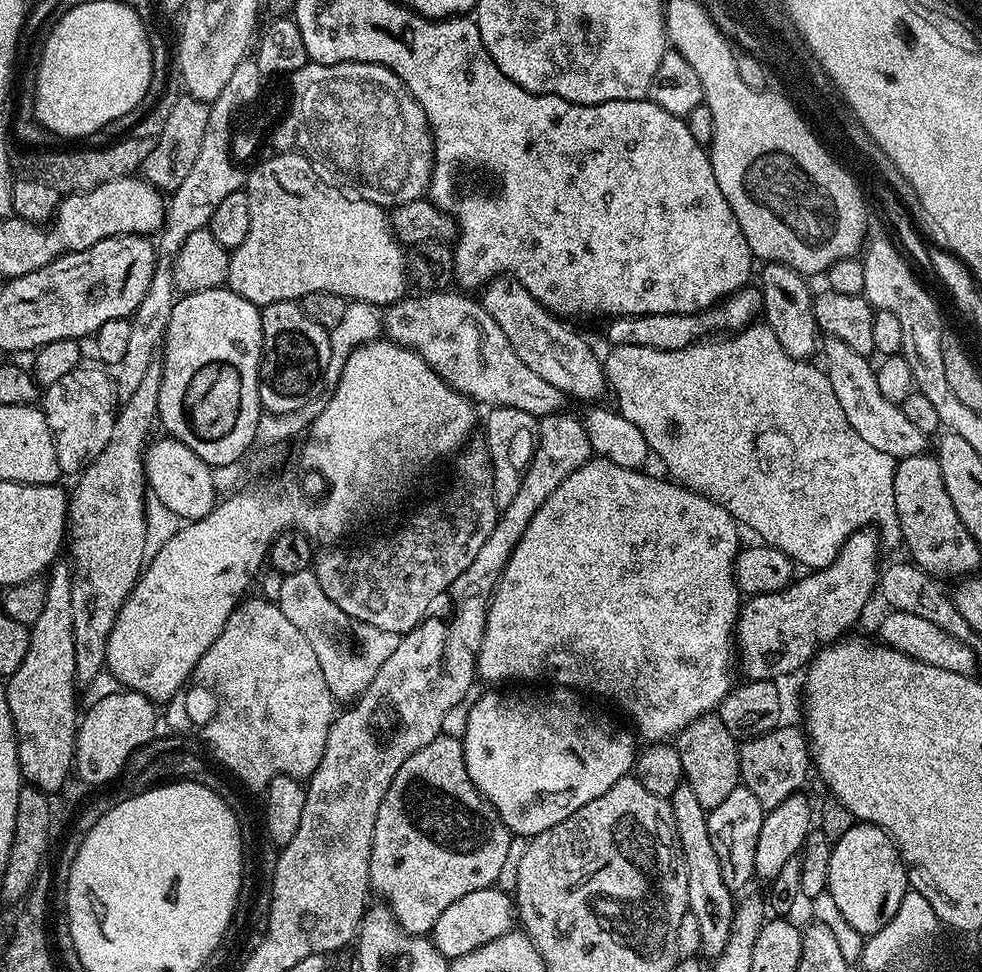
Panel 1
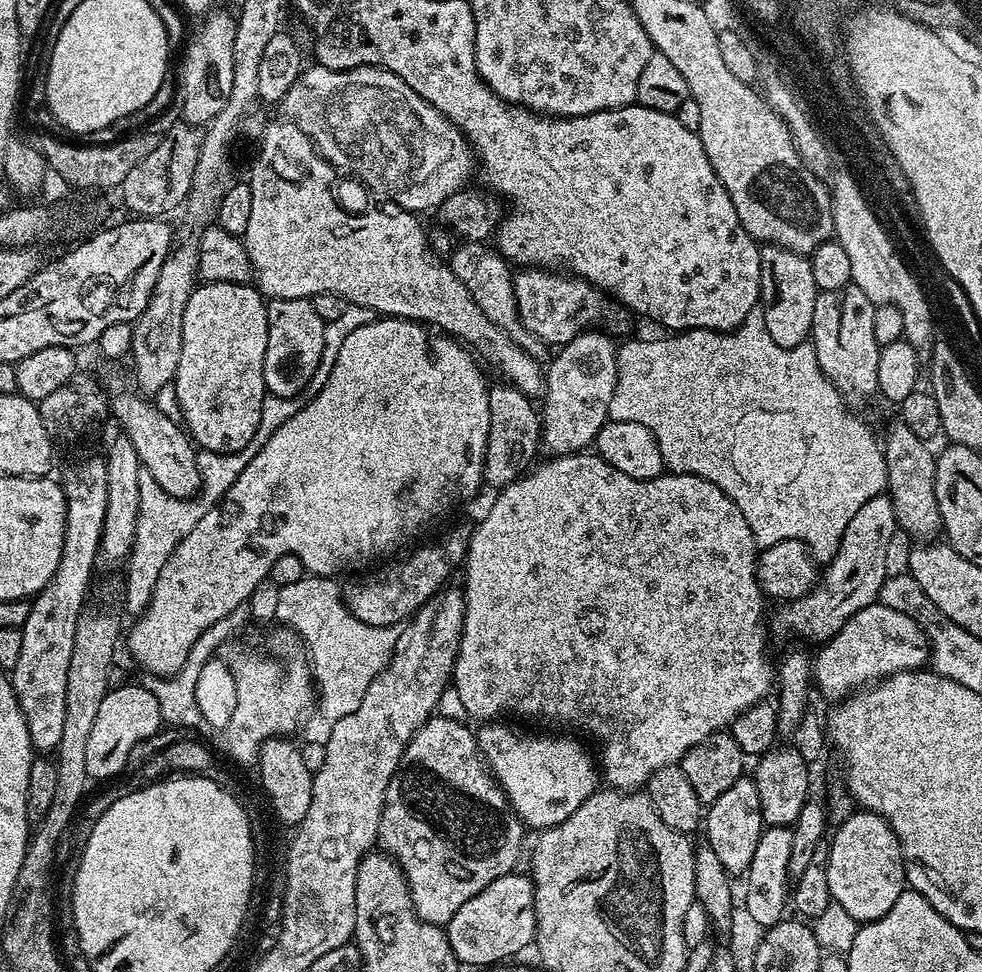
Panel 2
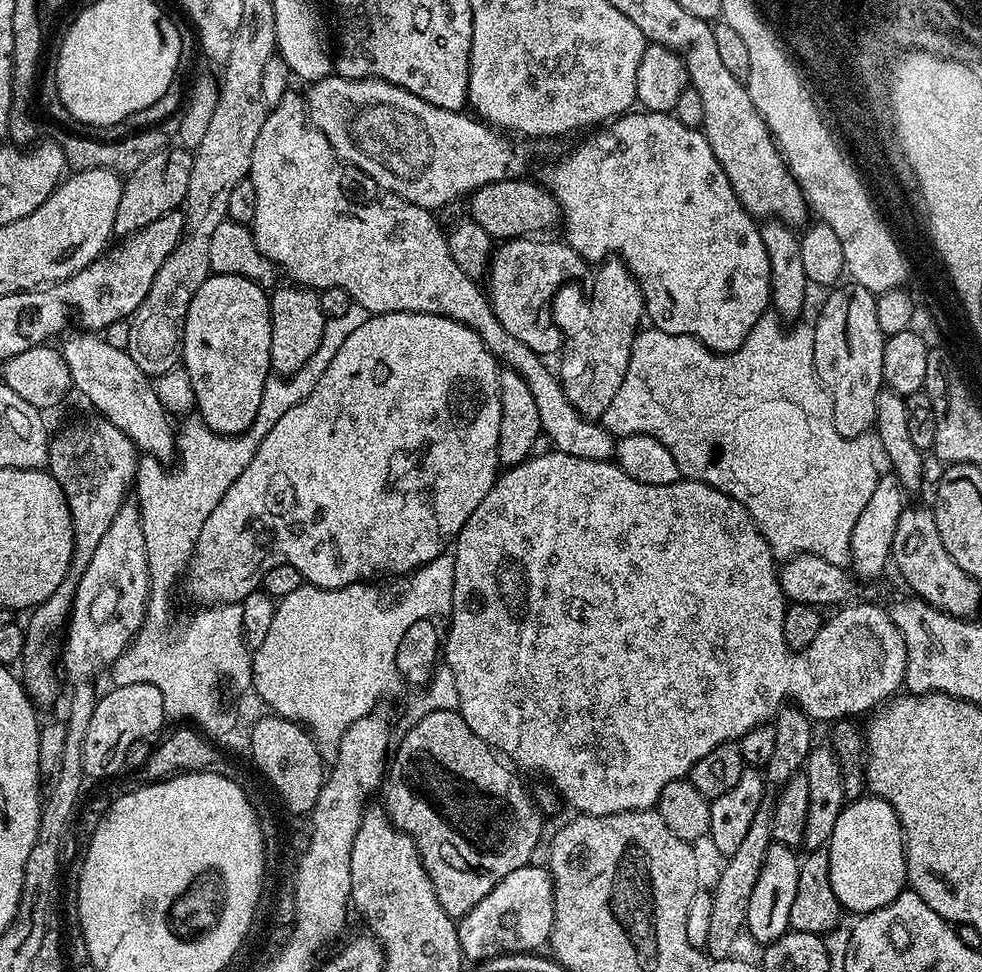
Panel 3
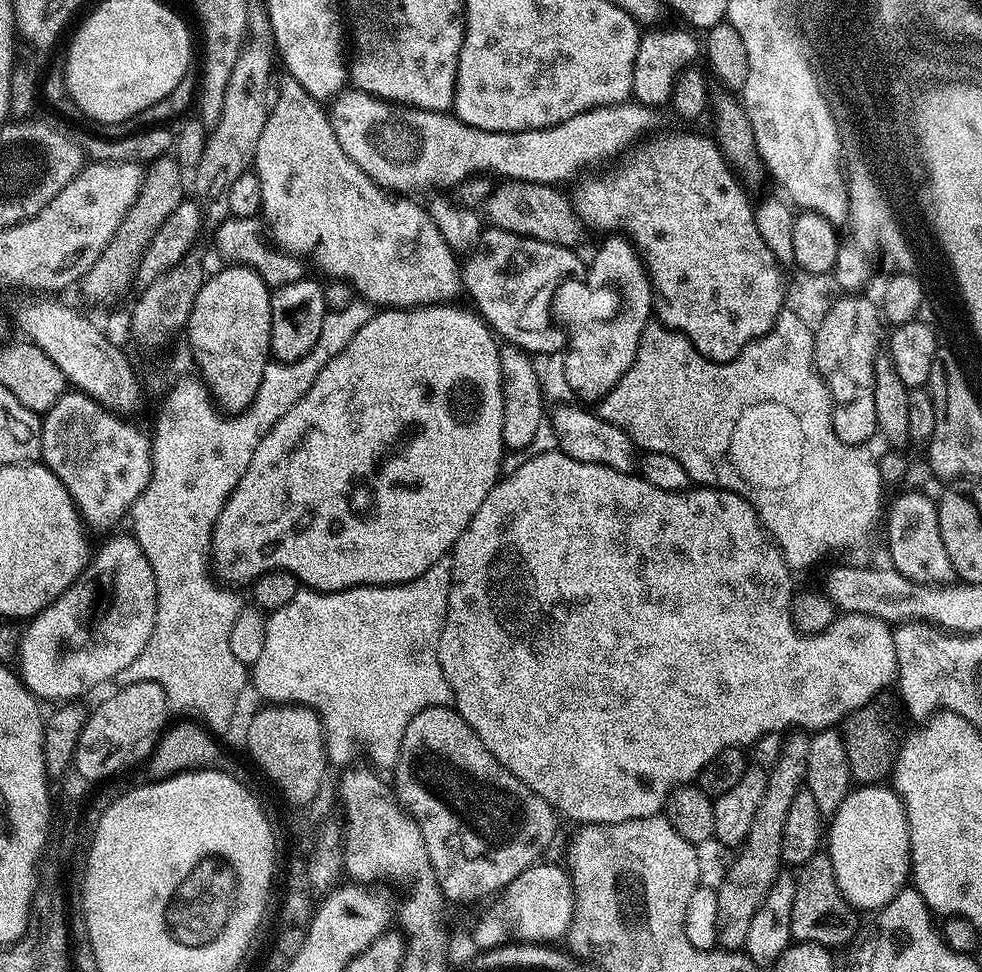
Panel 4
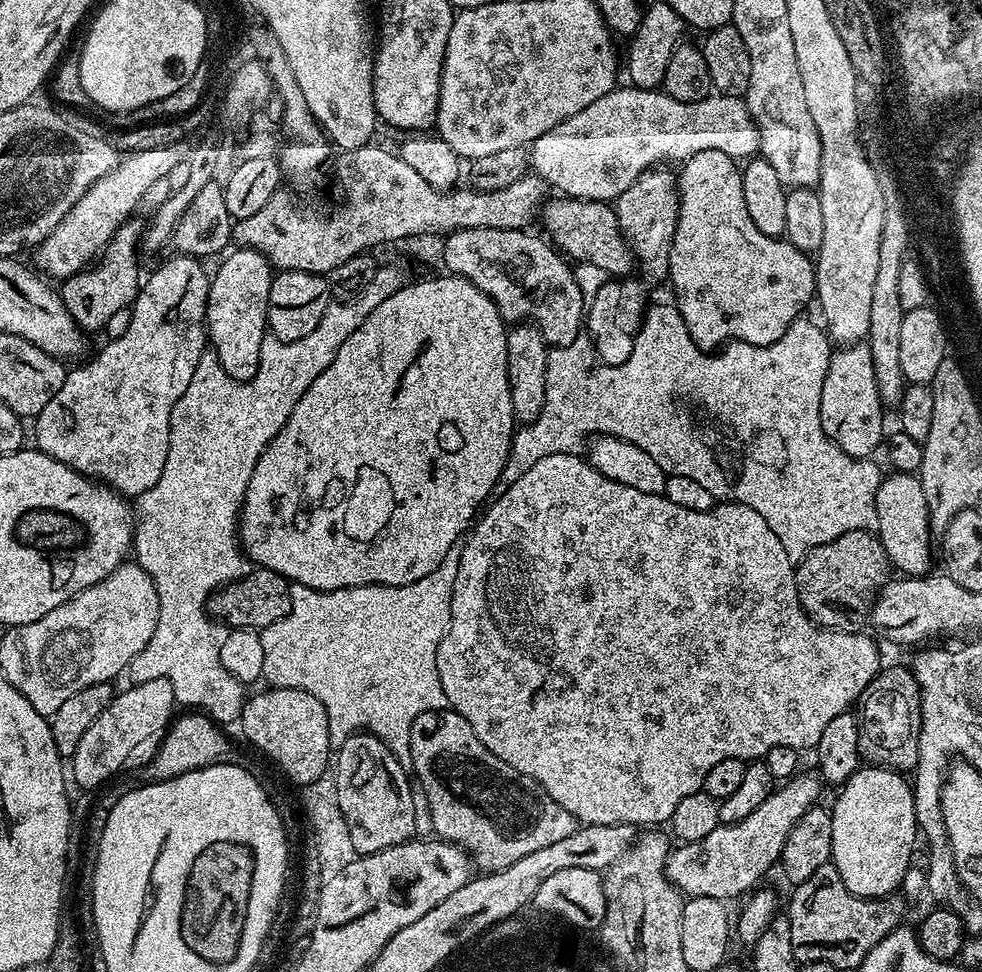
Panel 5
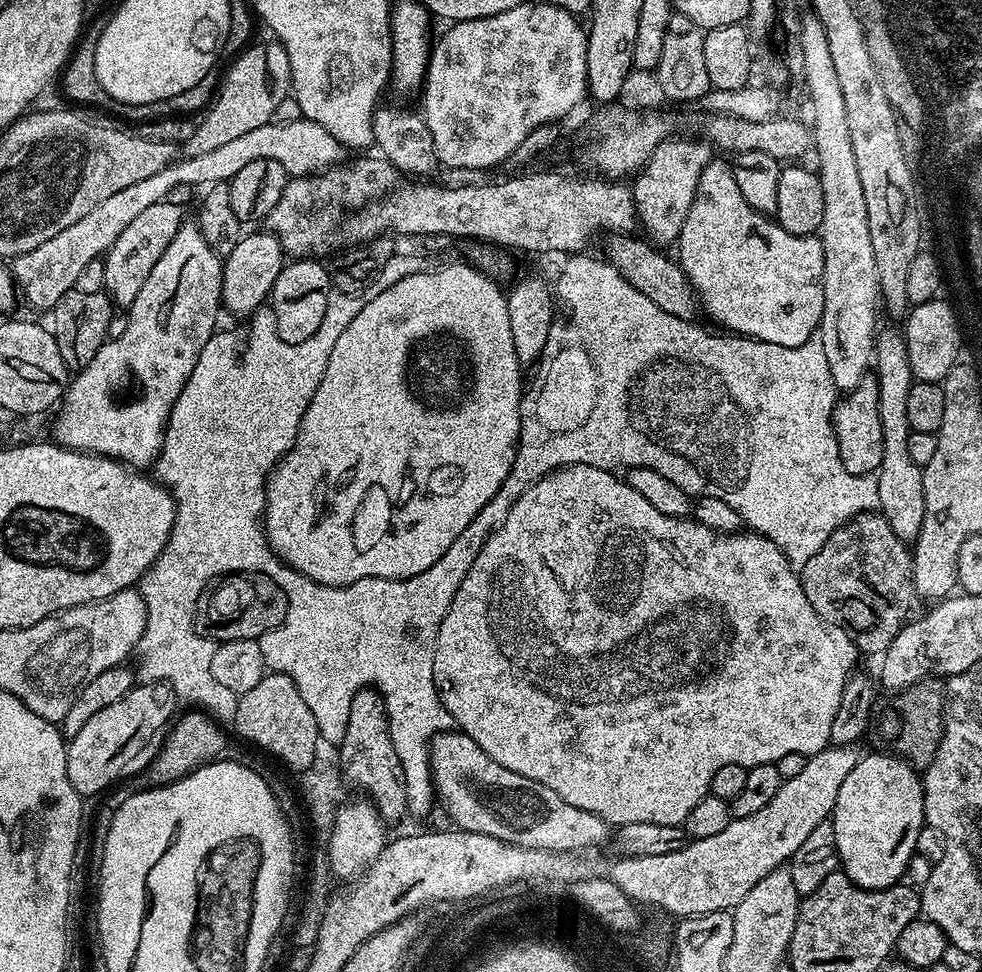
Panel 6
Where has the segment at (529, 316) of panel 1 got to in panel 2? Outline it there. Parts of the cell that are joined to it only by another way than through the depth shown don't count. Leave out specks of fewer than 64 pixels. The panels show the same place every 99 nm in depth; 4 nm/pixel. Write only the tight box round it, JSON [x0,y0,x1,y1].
[450,242,546,357]

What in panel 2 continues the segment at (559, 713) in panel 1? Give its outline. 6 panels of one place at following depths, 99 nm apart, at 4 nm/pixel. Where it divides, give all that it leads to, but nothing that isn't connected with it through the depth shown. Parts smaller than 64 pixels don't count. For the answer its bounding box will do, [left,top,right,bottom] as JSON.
[479,722,598,830]

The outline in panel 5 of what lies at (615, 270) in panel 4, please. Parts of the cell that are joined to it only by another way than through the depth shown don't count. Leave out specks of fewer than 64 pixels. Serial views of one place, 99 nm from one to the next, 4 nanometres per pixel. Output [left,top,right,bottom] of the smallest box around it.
[586,166,680,365]

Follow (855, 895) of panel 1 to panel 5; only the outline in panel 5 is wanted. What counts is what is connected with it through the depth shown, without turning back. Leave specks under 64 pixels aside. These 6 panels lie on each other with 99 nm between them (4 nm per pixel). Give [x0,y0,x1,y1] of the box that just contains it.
[830,766,918,898]

